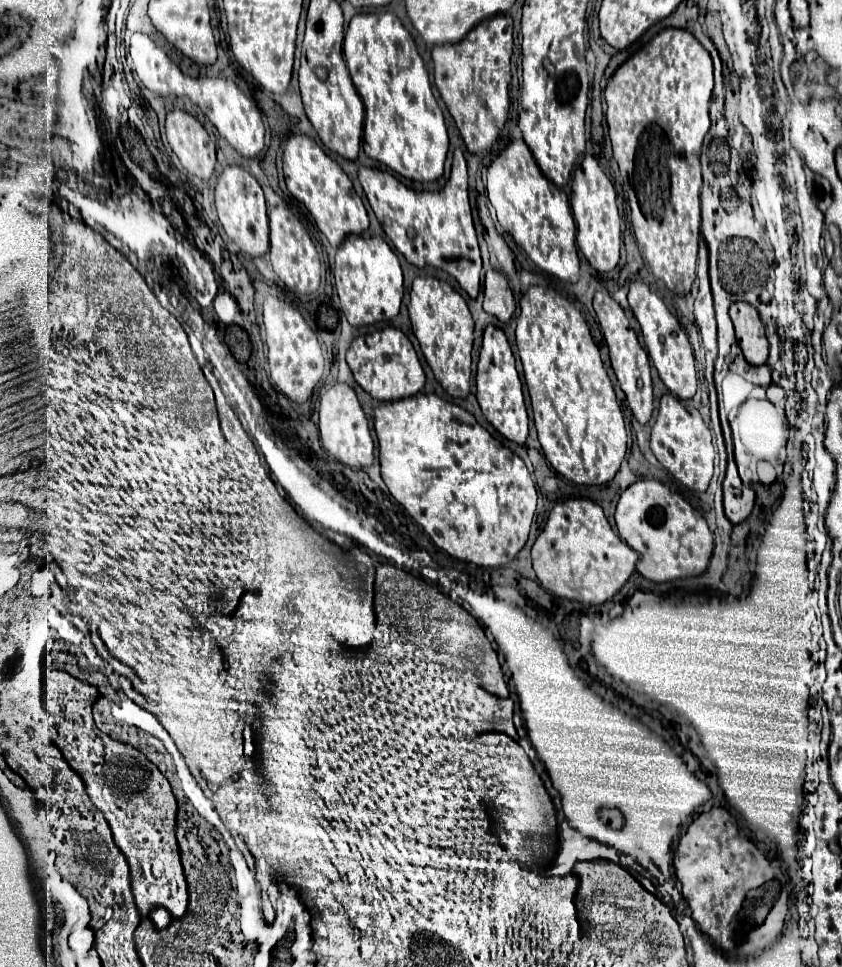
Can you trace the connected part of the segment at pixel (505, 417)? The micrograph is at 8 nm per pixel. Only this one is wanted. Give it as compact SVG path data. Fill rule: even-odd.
M488 325L484 329L484 343L480 351L478 371L476 371L476 397L484 417L494 425L494 429L506 439L524 445L528 437L528 413L522 395L522 383L518 371L514 367L514 355L510 343L500 327Z

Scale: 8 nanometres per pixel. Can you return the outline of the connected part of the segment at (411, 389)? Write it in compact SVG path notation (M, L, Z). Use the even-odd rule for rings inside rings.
M386 327L382 331L360 335L352 341L352 347L346 353L346 361L354 373L356 383L372 395L376 401L388 403L396 399L406 399L420 393L426 385L424 369L418 361L418 355L410 343L410 339L394 327Z

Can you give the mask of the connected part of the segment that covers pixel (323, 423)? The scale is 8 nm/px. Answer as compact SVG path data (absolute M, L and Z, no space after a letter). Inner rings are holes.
M336 383L332 385L322 397L320 397L320 439L322 447L336 457L340 463L352 467L352 469L364 469L372 465L374 461L374 441L370 435L370 425L366 419L366 413L356 397L356 391L348 383Z

